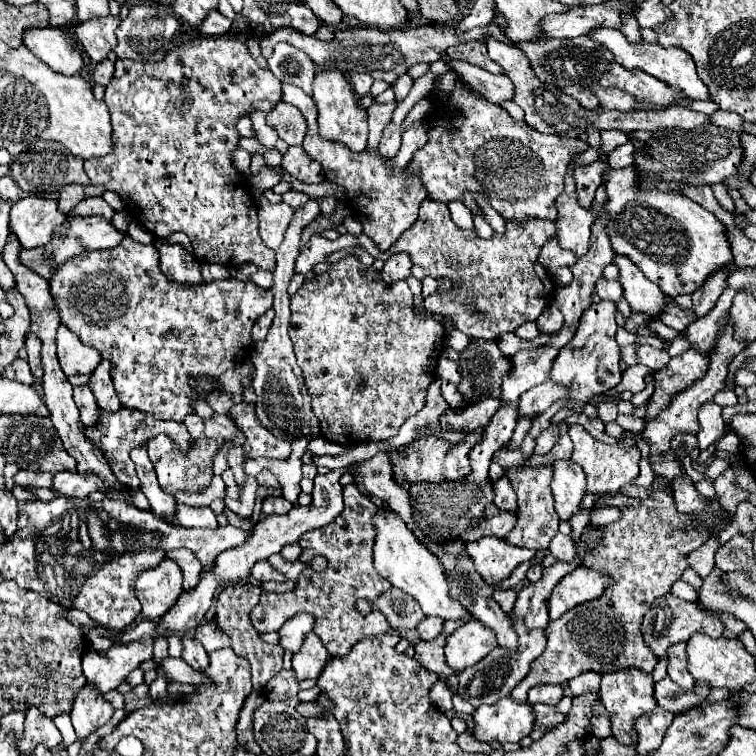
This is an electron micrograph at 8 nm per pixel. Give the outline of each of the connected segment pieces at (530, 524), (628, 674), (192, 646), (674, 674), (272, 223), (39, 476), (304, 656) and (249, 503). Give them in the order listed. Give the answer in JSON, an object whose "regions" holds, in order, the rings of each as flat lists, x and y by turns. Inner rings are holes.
{"regions":[[[541,465,541,467,533,467,533,469,517,469,511,467,509,471,509,481,517,493,517,525,513,527,513,531,509,533,509,537,505,539,511,545,517,547,527,547,533,551,541,551,547,549,551,543,551,537,555,537,555,533,559,531,559,517,555,513,553,507,553,493,551,493,551,467,549,465]],[[621,669,621,671,613,671,613,673,603,675,599,695,601,695,601,703,605,705,605,709,609,713,613,737,619,743,633,745,635,743,635,731,633,731,635,719,649,713,651,709,655,709,657,703,653,699,653,685,655,685,655,681,651,679,651,675,645,675,639,669]],[[189,635,181,637,181,641,183,641,183,655,181,657,197,671,205,669,209,663,209,657,207,657,207,651,203,649,203,645,199,645,199,641,195,641]],[[677,643,675,647,669,649,669,677,671,681,675,681,683,691,691,691,693,689,693,679,687,671,687,653,685,653,685,643]],[[265,197,257,199,259,211,259,235,269,249,278,249,283,243,283,233,291,223,293,209,285,203,269,203]],[[23,469,15,475,15,483,25,485,25,487,49,487,51,479,53,477,47,473,31,473,31,471,23,471]],[[309,633,299,649,299,653,293,655,293,671,297,681,303,679,317,679,323,665,329,661,329,653,321,639,315,633]],[[247,477,241,501,237,501,239,509,237,509,237,503,235,503,235,507,231,511,237,513,237,515,241,515,241,517,251,517,253,515,253,507,255,507,255,489,257,489,255,477]]]}

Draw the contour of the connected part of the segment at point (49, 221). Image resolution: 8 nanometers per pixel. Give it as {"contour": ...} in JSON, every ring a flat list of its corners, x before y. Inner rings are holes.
{"contour":[[23,197,11,207,9,227,25,249,47,245,53,229,65,223,67,217,57,211,57,201,53,199]]}

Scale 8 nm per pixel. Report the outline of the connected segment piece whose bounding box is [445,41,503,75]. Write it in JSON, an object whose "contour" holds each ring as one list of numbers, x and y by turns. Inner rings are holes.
{"contour":[[469,41,469,43,463,43,463,45,457,45,457,47,451,47,445,51,451,59,457,59,457,61,467,61,471,65,479,65,481,69,487,69,489,73,495,73,495,75,501,75,503,73,503,67,501,65,495,65,489,55,487,55,487,47,481,43,481,41]]}

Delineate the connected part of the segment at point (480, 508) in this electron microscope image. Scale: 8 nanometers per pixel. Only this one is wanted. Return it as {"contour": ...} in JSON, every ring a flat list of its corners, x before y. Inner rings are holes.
{"contour":[[505,405,501,407,493,417,491,423,485,427,483,441,475,445,469,453,469,463,471,463,471,473,459,481,449,481,449,483,413,483,409,487,409,497,411,497,411,507,415,509,415,525,423,531,423,535,429,541,443,543,443,541,455,541,461,539,461,535,477,521,483,519,485,507,493,503,495,497,495,487,489,481,489,465,491,457,495,451,499,451,513,435,513,429,517,425,517,413,515,405]]}

